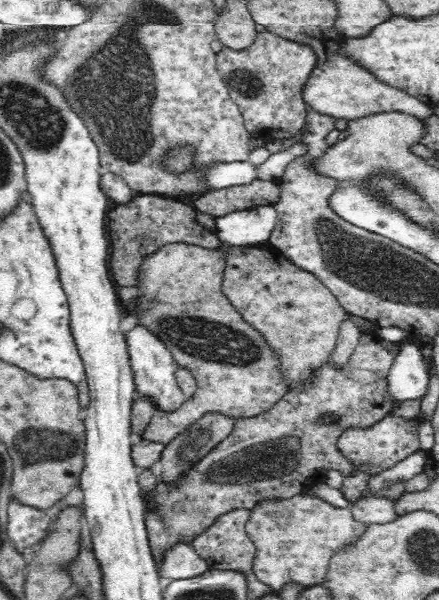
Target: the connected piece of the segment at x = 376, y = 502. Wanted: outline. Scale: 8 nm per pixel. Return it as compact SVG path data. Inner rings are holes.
M375 495L362 498L359 503L350 506L350 510L357 522L364 522L367 525L387 524L398 518L395 504L395 500Z

